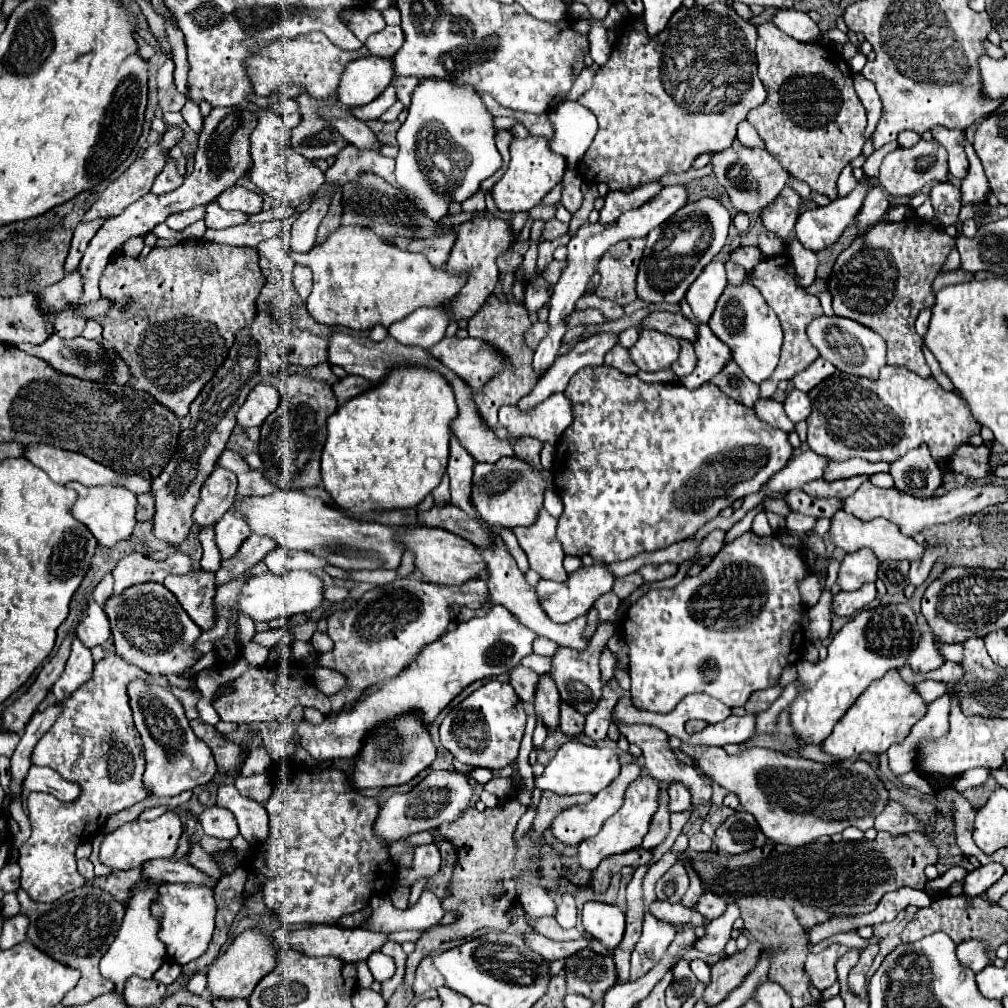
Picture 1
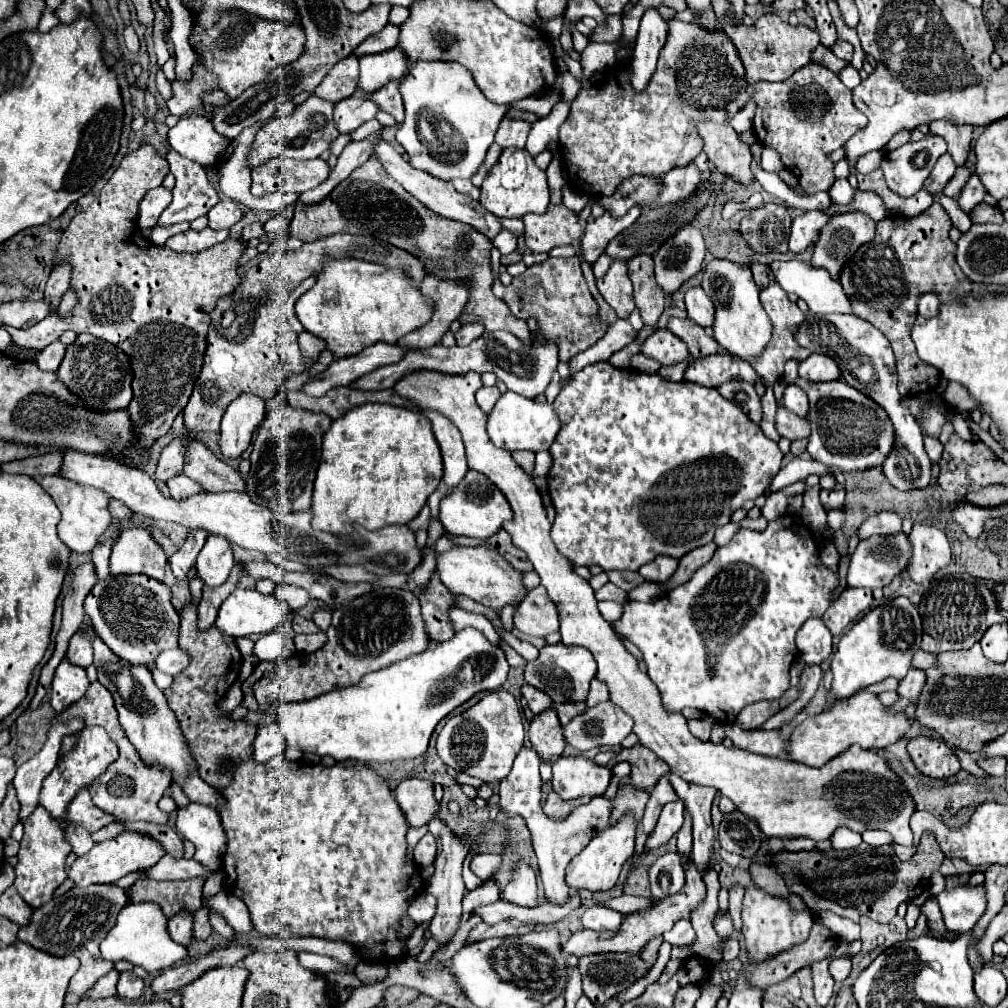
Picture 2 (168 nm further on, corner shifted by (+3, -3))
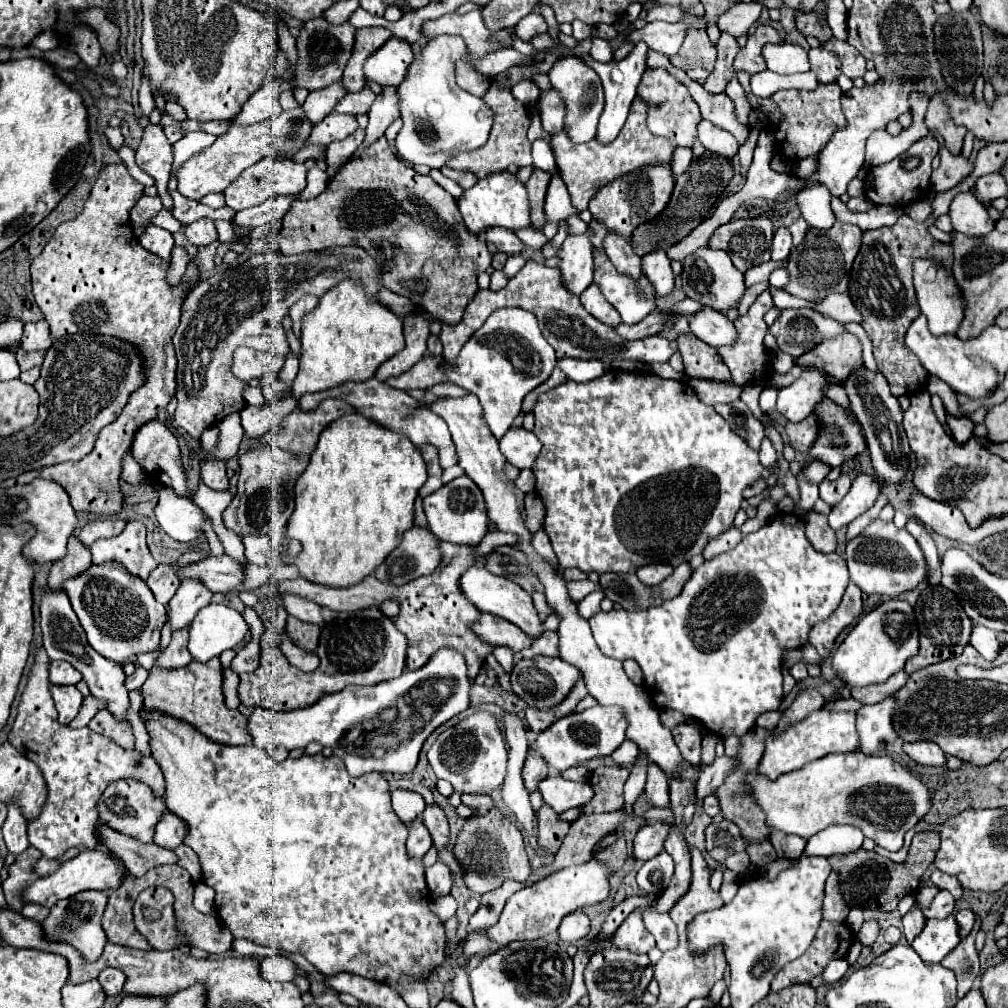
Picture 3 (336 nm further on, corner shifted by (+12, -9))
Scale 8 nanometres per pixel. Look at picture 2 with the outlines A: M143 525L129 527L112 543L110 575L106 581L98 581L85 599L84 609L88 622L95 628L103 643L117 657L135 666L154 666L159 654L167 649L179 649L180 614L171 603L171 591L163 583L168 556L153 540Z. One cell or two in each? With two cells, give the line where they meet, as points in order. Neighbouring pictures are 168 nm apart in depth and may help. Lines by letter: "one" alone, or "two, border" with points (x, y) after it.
A: two, border (110, 575), (120, 576), (122, 574), (137, 573), (162, 581)

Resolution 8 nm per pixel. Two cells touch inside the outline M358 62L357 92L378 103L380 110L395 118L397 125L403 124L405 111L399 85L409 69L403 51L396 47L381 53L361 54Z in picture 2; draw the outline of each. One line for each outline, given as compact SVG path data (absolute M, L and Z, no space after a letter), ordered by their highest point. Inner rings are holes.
M398 47L381 53L368 53L358 56L360 76L357 92L364 94L375 93L383 86L404 78L409 69L407 58Z
M402 79L393 80L375 93L365 95L367 98L373 100L373 102L378 103L380 110L391 114L397 121L397 125L403 124L405 116L403 99L399 92L399 85L402 85Z

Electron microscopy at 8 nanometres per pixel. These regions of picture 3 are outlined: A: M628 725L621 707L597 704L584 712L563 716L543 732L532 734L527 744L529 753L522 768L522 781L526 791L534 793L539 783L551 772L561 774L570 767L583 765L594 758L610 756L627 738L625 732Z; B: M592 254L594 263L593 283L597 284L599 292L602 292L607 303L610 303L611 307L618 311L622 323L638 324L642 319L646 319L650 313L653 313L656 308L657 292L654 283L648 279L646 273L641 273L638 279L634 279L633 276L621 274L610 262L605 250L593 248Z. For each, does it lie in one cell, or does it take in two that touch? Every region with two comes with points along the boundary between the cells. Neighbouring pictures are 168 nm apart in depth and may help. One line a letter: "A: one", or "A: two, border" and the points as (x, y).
A: two, border (529, 751), (532, 750), (537, 754), (547, 765), (550, 772)
B: one

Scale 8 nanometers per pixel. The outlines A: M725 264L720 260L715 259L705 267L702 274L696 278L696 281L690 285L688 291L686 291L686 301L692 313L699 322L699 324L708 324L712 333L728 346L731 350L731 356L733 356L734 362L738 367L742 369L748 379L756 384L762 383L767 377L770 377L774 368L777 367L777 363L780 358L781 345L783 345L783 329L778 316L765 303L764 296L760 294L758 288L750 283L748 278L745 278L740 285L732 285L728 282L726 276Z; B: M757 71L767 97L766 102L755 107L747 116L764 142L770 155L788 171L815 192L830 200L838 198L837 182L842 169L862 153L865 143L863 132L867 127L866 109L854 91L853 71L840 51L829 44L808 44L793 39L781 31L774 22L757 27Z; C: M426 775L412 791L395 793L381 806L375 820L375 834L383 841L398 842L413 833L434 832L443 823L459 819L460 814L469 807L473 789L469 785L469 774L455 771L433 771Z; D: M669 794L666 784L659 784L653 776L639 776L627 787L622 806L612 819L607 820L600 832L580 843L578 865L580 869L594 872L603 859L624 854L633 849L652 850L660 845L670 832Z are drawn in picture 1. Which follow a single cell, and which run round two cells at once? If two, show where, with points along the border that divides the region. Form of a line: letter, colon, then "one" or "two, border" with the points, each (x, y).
A: two, border (728, 282), (717, 298), (715, 307), (707, 320), (708, 323)
B: one
C: one
D: two, border (660, 785), (657, 809), (649, 822), (648, 829), (640, 845), (641, 847)

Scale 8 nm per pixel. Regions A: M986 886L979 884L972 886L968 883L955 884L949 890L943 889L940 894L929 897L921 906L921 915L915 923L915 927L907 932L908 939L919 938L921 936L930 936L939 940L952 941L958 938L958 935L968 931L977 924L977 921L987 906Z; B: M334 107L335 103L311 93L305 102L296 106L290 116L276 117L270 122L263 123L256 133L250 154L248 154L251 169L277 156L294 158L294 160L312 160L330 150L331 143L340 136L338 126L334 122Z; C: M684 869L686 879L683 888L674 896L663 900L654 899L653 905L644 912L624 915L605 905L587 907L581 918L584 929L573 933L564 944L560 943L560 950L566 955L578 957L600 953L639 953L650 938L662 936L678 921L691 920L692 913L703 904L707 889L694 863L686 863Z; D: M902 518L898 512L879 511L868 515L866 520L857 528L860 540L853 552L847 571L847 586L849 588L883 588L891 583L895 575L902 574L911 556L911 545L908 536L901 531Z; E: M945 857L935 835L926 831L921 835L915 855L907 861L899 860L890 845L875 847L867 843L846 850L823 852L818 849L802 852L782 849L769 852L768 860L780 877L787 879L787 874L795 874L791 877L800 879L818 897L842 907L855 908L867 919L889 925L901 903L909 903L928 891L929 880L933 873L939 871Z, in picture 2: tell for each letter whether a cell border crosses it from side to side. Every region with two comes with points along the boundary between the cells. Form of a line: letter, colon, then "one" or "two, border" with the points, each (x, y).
A: two, border (933, 896), (942, 914), (943, 923), (957, 935)
B: one
C: two, border (624, 915), (621, 924), (616, 929), (601, 931), (584, 929)
D: two, border (901, 532), (899, 531), (893, 536), (869, 536), (860, 541)
E: one

